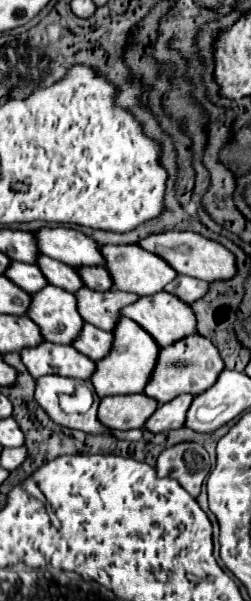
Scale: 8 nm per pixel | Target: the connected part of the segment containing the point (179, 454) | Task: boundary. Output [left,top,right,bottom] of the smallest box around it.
[156,442,210,496]

